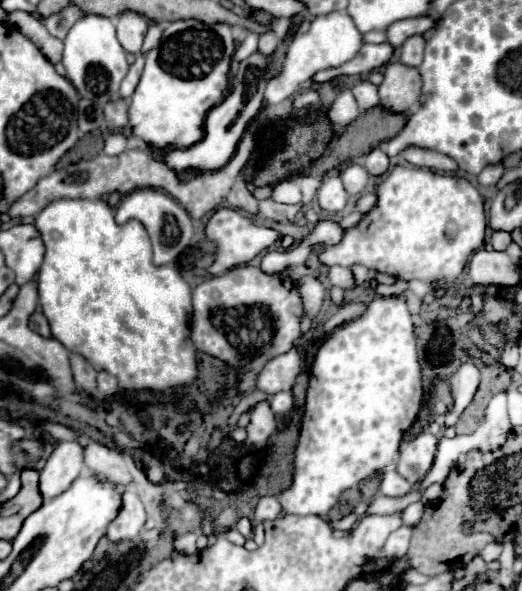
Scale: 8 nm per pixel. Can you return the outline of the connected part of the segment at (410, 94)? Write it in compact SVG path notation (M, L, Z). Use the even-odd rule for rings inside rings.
M400 61L388 63L380 85L380 105L396 113L406 113L420 97L420 89L422 77L416 67L408 67Z

